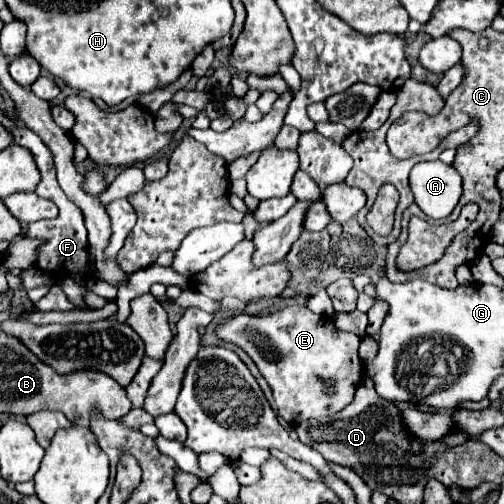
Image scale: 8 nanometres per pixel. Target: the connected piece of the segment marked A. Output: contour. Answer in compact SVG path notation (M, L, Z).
M422 161L410 171L410 189L416 205L432 219L442 219L452 213L462 191L460 175L452 165L442 161Z

